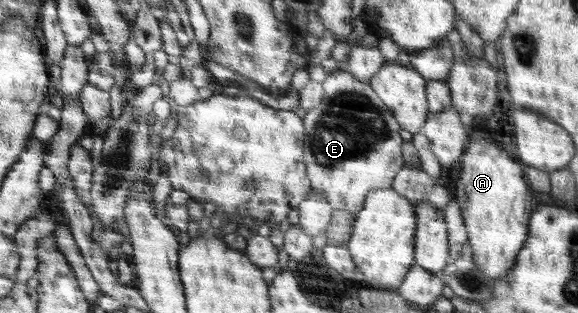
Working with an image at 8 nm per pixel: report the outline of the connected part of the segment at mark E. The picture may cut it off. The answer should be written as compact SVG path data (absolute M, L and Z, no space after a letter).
M345 69L327 73L322 85L323 98L320 105L304 115L304 163L312 188L318 195L327 198L335 210L345 209L358 213L366 203L364 197L376 190L391 188L400 169L405 166L405 161L402 161L401 126L383 100L376 97L377 93L372 86Z

